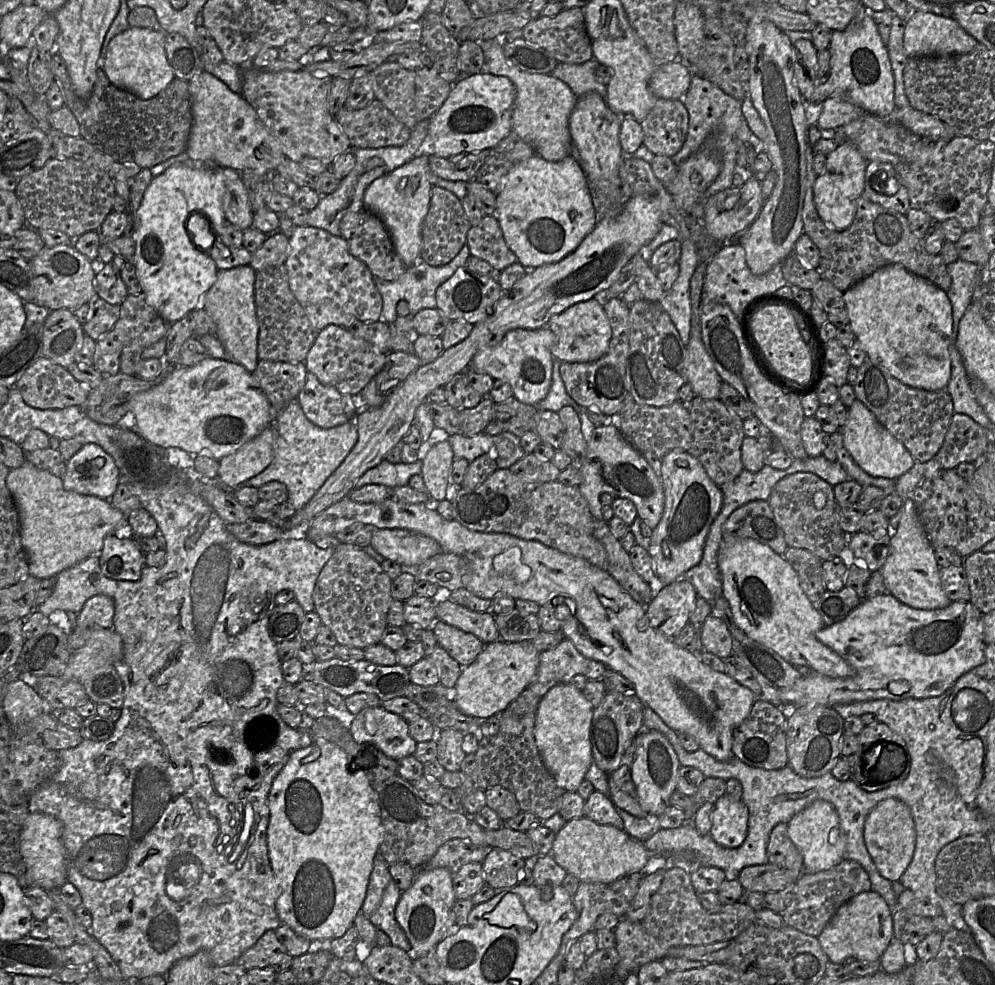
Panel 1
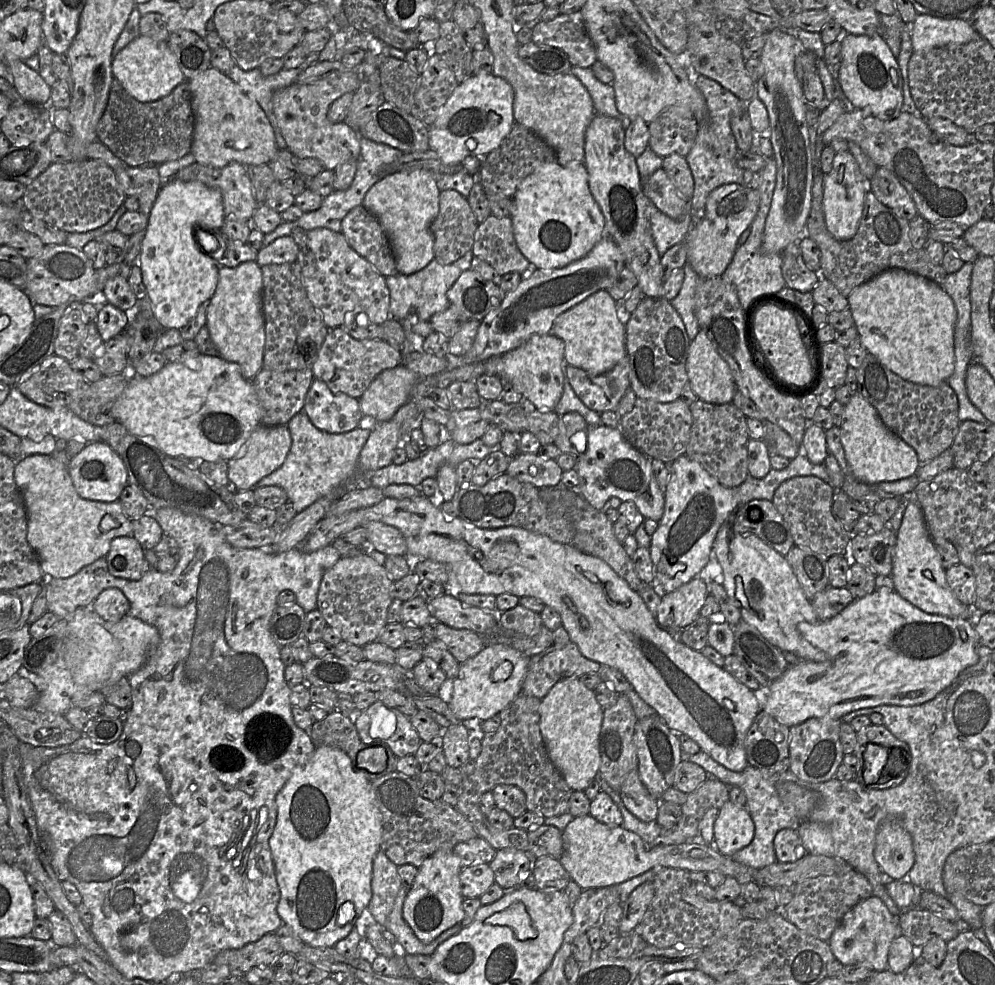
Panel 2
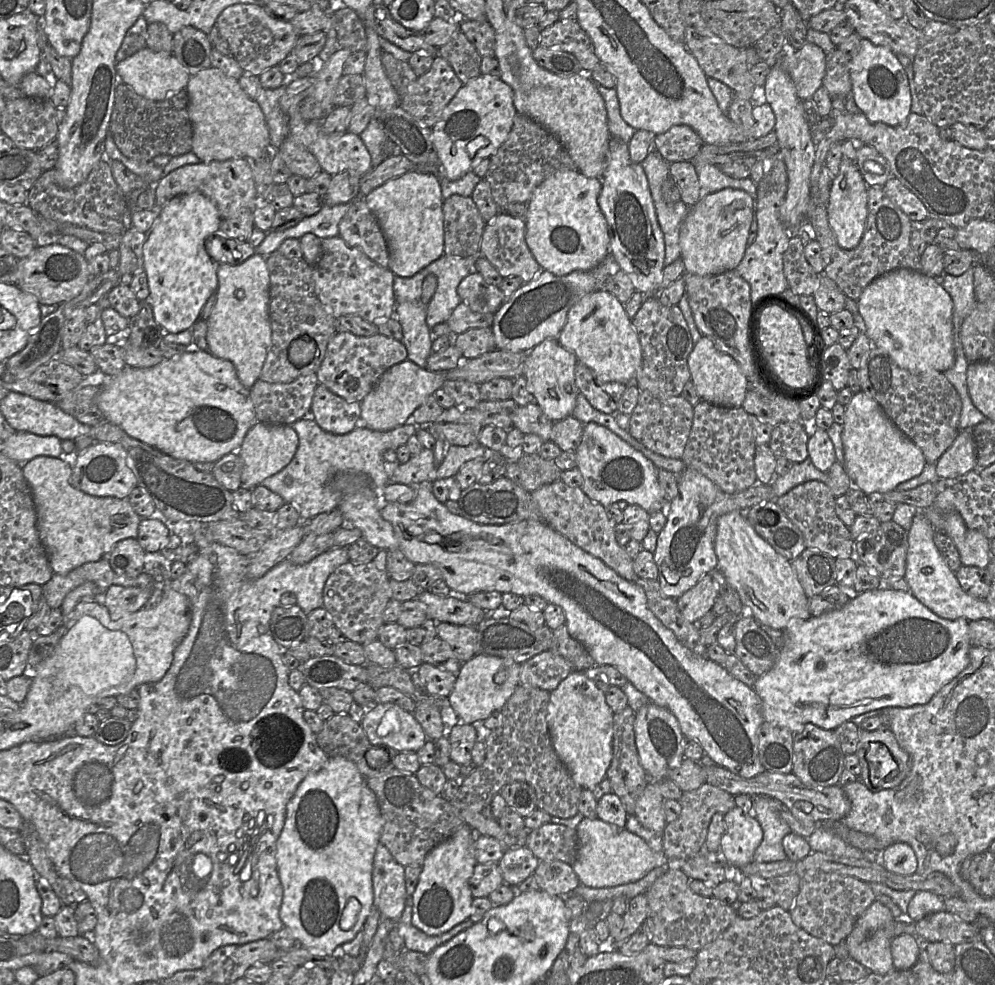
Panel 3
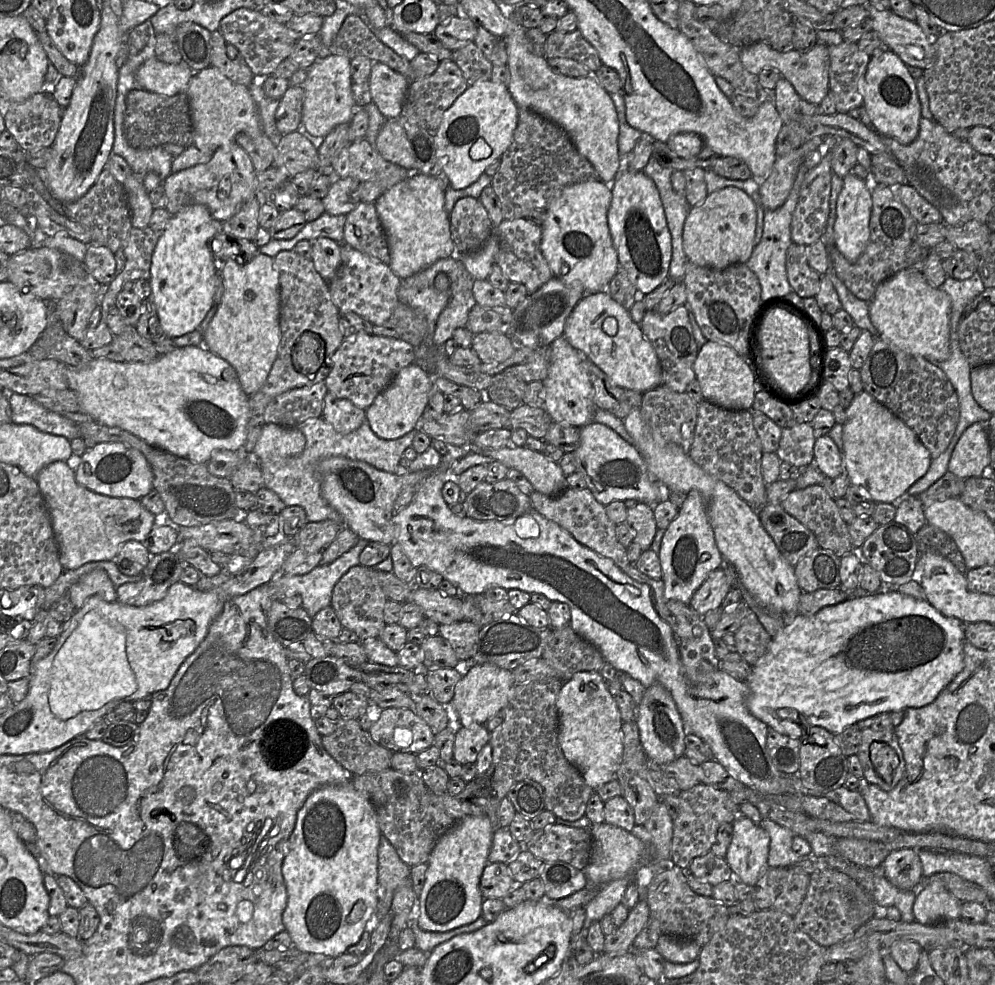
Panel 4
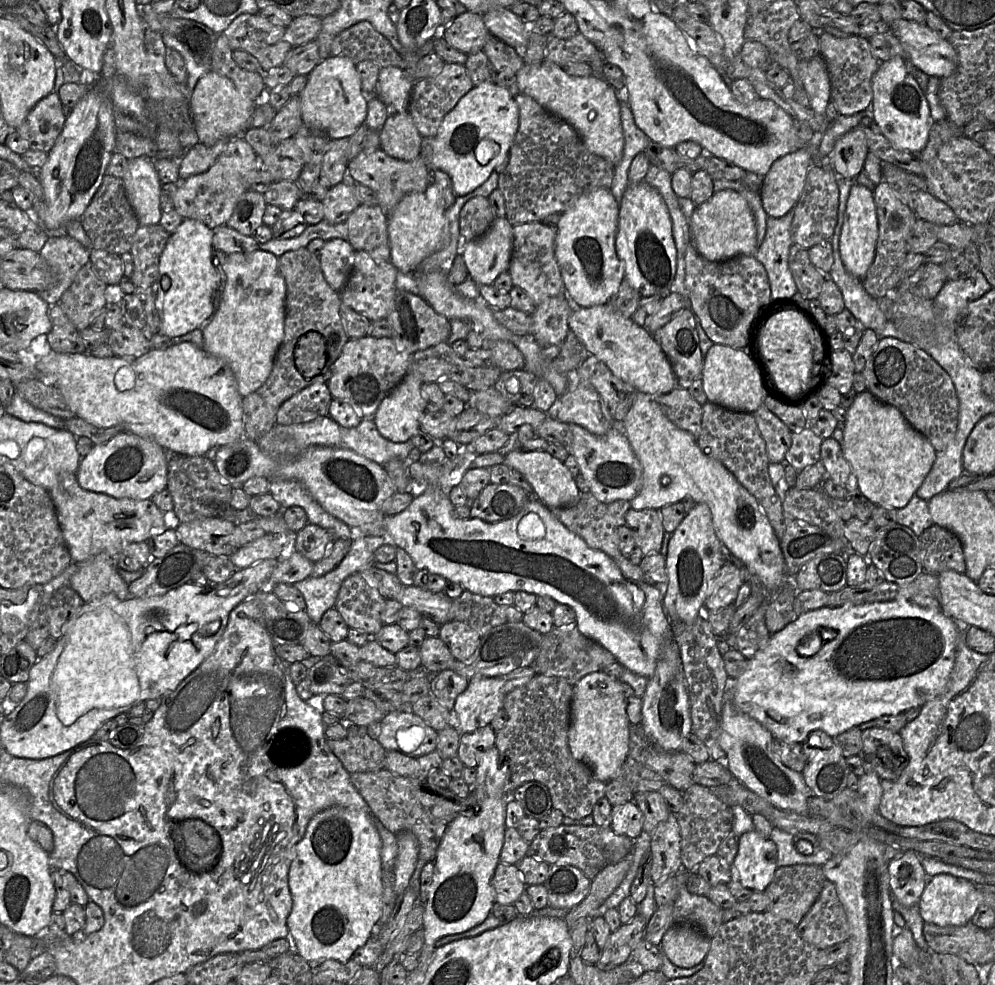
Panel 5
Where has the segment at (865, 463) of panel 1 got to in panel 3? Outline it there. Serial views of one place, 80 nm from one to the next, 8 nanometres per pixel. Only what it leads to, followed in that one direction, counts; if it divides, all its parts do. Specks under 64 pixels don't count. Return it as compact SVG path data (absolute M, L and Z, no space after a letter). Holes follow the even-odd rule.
M866 393L853 395L845 407L842 432L845 470L852 484L866 495L889 492L922 473L927 464L923 452L886 416Z

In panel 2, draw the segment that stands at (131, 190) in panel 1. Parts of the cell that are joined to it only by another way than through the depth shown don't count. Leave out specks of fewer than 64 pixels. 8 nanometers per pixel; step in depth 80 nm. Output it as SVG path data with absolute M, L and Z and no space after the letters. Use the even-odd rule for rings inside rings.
M143 165L113 170L125 195L137 197L140 204L139 211L149 215L161 188L158 167Z

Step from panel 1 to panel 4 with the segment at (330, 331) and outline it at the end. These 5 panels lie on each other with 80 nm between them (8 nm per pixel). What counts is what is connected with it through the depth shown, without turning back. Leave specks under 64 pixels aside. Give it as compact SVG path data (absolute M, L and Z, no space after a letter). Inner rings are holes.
M355 333L344 337L333 354L332 368L324 382L330 393L366 410L398 372L414 362L415 347L399 338Z

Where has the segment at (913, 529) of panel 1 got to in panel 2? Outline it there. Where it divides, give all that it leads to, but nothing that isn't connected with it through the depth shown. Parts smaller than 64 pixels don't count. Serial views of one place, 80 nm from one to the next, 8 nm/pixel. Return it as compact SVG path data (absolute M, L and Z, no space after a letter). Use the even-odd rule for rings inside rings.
M914 499L905 500L905 504L903 520L897 531L897 544L890 575L894 590L926 613L949 618L971 619L976 613L971 606L961 603L948 586L946 570L941 564L935 542L928 531L922 509Z

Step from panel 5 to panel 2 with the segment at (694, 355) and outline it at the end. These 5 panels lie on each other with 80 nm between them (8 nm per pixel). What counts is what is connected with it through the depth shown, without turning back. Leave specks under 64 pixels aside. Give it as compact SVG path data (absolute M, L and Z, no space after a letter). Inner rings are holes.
M644 297L630 314L626 323L626 354L629 359L630 389L638 398L668 403L680 398L682 389L688 383L686 359L690 346L685 325L675 308L664 298Z

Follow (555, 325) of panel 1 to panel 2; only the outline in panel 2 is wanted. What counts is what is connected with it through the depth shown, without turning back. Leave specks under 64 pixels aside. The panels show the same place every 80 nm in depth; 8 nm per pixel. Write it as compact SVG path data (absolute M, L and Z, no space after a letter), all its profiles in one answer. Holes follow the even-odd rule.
M599 290L554 320L551 333L564 342L567 365L600 375L626 356L626 325L619 318L620 307L607 290Z

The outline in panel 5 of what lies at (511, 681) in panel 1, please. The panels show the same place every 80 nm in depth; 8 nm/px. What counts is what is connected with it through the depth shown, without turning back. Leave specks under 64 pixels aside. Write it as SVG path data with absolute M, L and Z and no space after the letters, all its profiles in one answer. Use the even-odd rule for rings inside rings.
M475 676L467 689L457 696L454 710L459 720L459 732L473 733L490 725L503 708L506 697L501 677Z

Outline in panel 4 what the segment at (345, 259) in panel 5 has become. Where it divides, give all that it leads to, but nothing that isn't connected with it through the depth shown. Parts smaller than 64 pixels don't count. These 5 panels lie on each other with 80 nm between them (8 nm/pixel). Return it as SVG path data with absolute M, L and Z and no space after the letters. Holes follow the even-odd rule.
M320 237L312 242L312 261L321 277L329 282L335 276L341 263L341 243Z

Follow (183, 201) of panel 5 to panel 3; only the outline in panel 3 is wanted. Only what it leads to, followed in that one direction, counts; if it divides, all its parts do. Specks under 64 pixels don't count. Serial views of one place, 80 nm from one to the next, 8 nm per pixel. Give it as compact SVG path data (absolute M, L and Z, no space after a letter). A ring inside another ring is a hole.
M246 158L225 161L187 164L163 176L156 185L156 206L160 210L171 199L192 192L210 198L217 206L222 219L231 218L242 210L254 209L260 202L259 189Z

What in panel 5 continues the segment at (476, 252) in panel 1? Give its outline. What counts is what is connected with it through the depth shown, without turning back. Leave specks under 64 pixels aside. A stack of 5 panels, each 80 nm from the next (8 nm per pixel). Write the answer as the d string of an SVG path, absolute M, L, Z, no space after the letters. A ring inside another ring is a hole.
M540 222L513 226L513 250L508 273L514 286L525 290L535 305L554 296L564 296L566 289L555 256L556 228Z

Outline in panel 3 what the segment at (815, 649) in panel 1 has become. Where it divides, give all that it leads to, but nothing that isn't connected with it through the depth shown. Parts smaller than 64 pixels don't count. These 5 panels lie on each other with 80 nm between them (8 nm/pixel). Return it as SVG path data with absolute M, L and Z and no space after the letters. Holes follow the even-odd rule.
M732 511L718 519L715 537L717 567L726 582L738 593L744 606L751 609L752 616L761 624L784 630L791 620L806 620L811 617L808 597L799 582L796 572L786 557L778 553L749 523L744 511Z

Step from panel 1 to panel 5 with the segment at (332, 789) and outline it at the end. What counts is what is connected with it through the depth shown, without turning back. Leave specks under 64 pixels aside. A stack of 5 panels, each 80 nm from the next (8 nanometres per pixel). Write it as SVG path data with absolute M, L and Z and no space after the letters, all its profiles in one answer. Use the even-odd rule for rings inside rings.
M333 806L310 819L289 868L292 908L286 921L293 950L308 963L313 965L328 959L345 963L371 936L372 927L382 915L381 847L381 837L368 811Z

